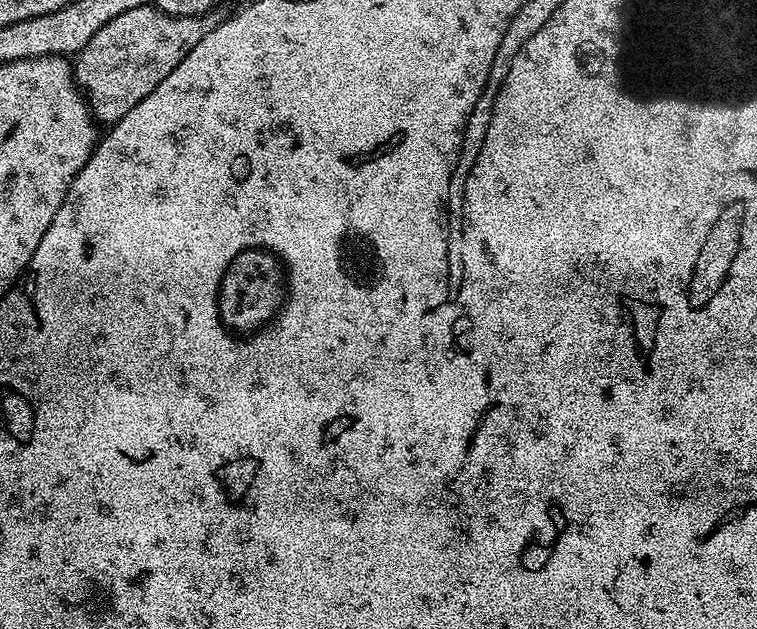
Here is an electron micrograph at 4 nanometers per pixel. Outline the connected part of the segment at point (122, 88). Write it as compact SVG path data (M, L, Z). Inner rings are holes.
M149 3L138 6L138 10L126 10L126 14L118 14L118 18L106 22L74 60L76 82L86 93L93 117L104 126L126 118L126 114L130 114L130 110L134 110L134 106L138 106L138 102L182 62L210 30L226 19L222 8L217 6L204 16L178 18Z

